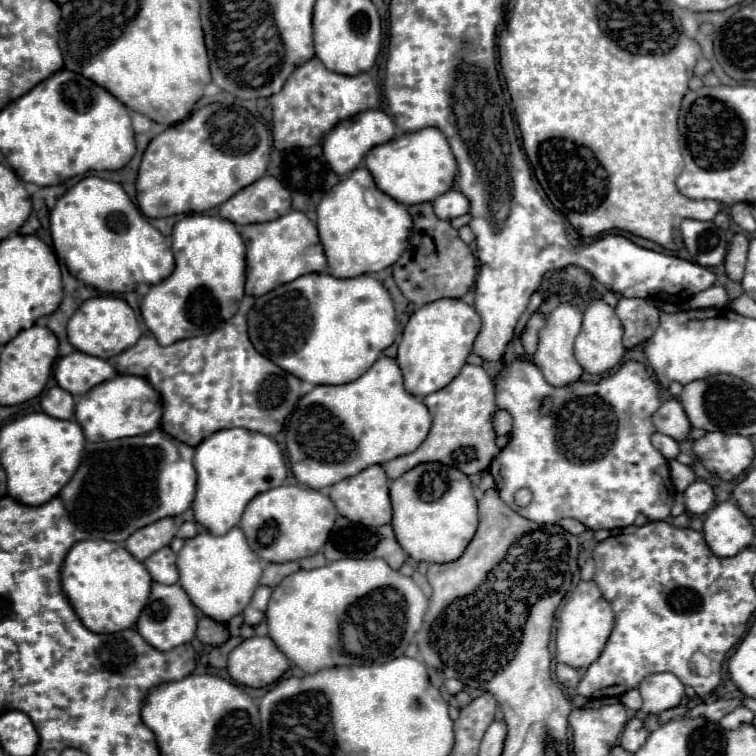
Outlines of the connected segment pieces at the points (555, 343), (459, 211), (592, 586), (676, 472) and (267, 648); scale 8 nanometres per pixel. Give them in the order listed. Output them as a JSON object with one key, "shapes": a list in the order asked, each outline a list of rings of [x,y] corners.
{"shapes":[[[[562,303],[562,305],[558,305],[558,309],[548,313],[546,327],[540,329],[538,351],[532,361],[542,371],[542,375],[546,377],[546,381],[552,387],[566,387],[582,377],[582,369],[574,357],[574,339],[578,337],[580,327],[582,327],[582,313],[574,305]]],[[[454,189],[436,197],[436,201],[432,205],[434,205],[436,215],[444,221],[452,221],[460,215],[466,215],[470,209],[470,201],[460,191],[454,191]]],[[[580,581],[576,585],[576,589],[572,591],[570,599],[560,609],[558,631],[556,631],[556,661],[570,665],[574,669],[586,669],[600,657],[600,653],[610,637],[612,625],[614,625],[612,609],[610,609],[608,601],[604,601],[596,583]]],[[[676,459],[668,461],[668,465],[670,465],[670,477],[672,477],[678,491],[684,491],[690,483],[696,481],[696,473],[694,473],[694,469],[690,465],[682,465]]],[[[270,637],[246,639],[228,657],[228,673],[234,683],[256,689],[278,681],[288,667],[290,661]]]]}

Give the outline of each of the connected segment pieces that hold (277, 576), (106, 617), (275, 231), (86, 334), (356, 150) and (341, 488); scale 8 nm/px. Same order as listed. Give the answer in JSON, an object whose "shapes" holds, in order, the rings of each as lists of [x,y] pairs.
{"shapes":[[[[292,561],[292,563],[284,563],[284,565],[272,565],[272,563],[268,563],[268,565],[264,567],[264,573],[262,573],[260,583],[268,585],[268,587],[276,587],[284,577],[296,573],[298,569],[300,569],[300,565],[298,565],[296,561]]],[[[100,539],[78,541],[68,551],[68,555],[62,563],[60,579],[62,579],[62,589],[64,589],[70,605],[74,607],[76,615],[94,633],[116,633],[116,631],[134,627],[142,607],[148,601],[150,585],[152,585],[152,579],[150,579],[148,571],[144,569],[144,565],[140,561],[136,561],[122,545],[112,545],[112,541],[100,541]]],[[[290,211],[264,225],[246,225],[242,239],[246,243],[246,295],[260,297],[302,275],[328,271],[316,225],[302,211]]],[[[94,297],[86,299],[80,309],[68,321],[68,341],[82,353],[110,359],[116,353],[132,347],[142,335],[142,329],[136,321],[136,313],[132,307],[120,297]]],[[[370,109],[360,113],[358,117],[352,117],[348,121],[338,123],[324,139],[322,139],[322,153],[326,163],[336,175],[346,175],[358,167],[358,163],[364,159],[364,155],[374,149],[376,145],[382,145],[394,137],[394,123],[392,119],[380,111],[380,109]]],[[[372,465],[362,473],[332,485],[330,499],[336,505],[336,511],[352,523],[360,523],[366,527],[380,527],[380,525],[388,525],[392,519],[392,505],[388,497],[388,477],[382,465]]]]}

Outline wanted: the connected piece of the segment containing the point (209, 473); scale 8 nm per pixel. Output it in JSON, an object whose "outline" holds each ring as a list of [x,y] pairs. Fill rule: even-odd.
{"outline":[[[244,429],[216,431],[196,447],[194,467],[198,473],[198,487],[192,503],[196,523],[214,535],[224,535],[240,523],[244,507],[256,493],[284,483],[288,473],[286,463],[280,447],[270,437],[266,437],[266,461],[258,459],[258,455],[262,455],[262,451],[254,449]]]}

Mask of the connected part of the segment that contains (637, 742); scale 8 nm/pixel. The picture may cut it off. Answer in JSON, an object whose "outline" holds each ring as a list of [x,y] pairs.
{"outline":[[[632,717],[632,719],[628,721],[624,733],[622,733],[620,745],[622,745],[624,749],[628,749],[630,753],[636,753],[636,751],[644,745],[644,741],[648,739],[648,733],[650,733],[650,731],[646,729],[644,721],[638,719],[638,717]]]}

